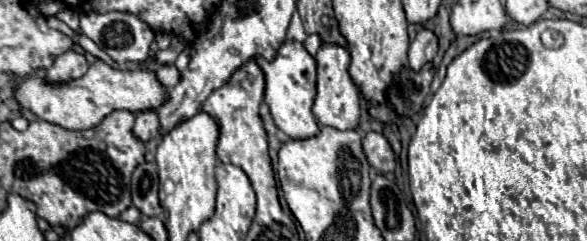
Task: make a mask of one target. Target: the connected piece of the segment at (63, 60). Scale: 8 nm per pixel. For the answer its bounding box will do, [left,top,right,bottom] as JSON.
[47,50,89,82]

